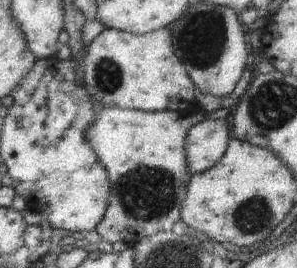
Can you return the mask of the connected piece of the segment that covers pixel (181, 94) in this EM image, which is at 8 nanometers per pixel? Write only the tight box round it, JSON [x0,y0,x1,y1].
[82,27,199,112]

